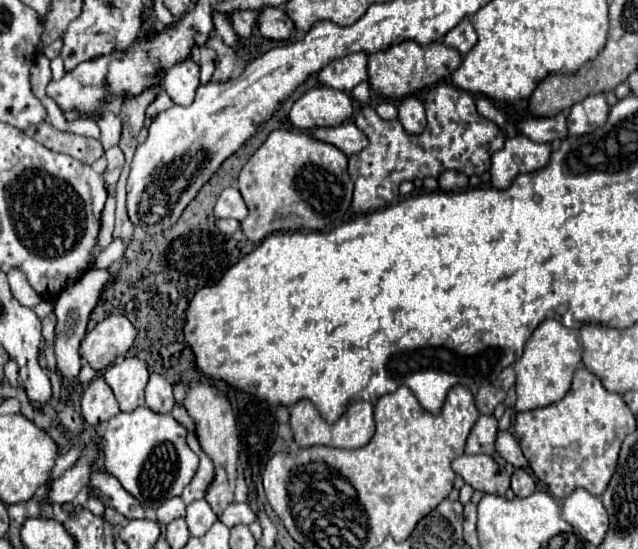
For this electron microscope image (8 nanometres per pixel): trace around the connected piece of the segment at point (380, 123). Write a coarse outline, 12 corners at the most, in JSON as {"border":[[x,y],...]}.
{"border":[[440,83],[410,135],[369,105],[368,147],[348,161],[354,211],[392,203],[402,181],[482,175],[506,141],[470,93]]}

